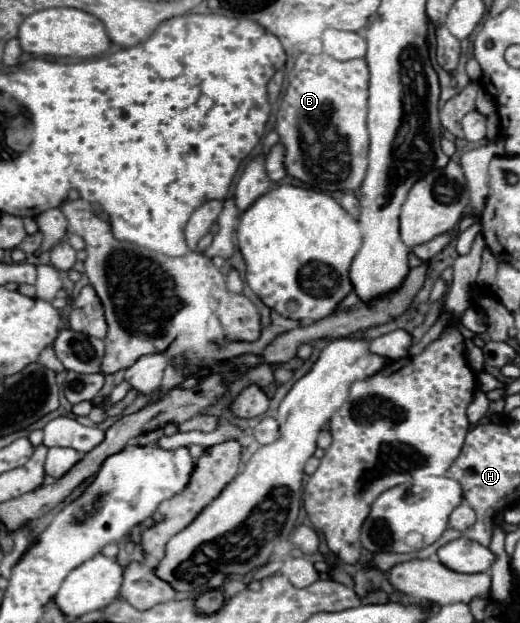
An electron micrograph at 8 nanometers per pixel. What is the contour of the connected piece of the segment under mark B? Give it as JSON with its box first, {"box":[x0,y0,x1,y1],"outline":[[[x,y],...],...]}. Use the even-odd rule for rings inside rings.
{"box":[275,54,369,192],"outline":[[[301,54],[289,74],[289,86],[279,106],[275,122],[275,132],[279,134],[279,142],[285,146],[287,174],[321,192],[357,190],[367,172],[369,147],[367,114],[369,114],[369,66],[365,64],[365,56],[353,60],[335,60],[327,54],[317,54],[317,56]]]}

